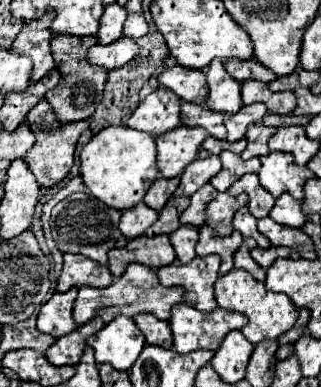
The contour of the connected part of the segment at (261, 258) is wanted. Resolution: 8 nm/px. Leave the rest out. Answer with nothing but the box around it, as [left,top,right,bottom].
[252,247,290,267]

